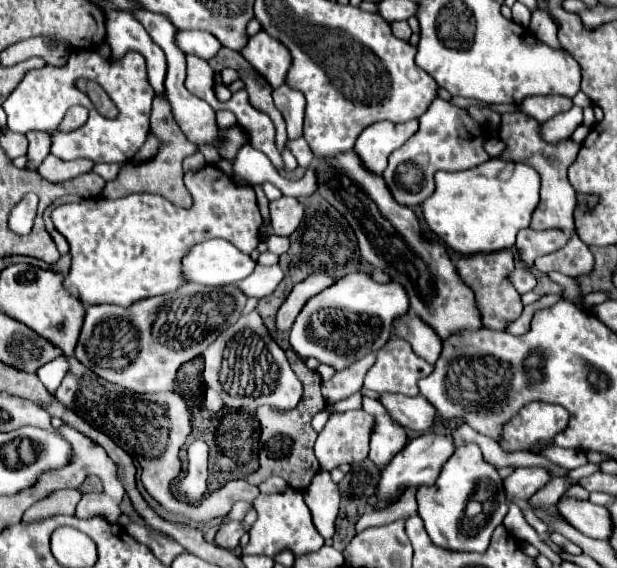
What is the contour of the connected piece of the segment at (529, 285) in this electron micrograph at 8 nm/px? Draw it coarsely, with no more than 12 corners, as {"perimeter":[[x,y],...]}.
{"perimeter":[[518,266],[510,282],[520,294],[534,290],[532,270]]}

